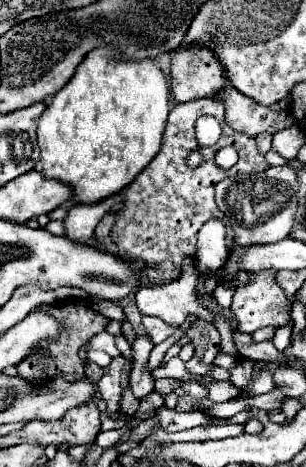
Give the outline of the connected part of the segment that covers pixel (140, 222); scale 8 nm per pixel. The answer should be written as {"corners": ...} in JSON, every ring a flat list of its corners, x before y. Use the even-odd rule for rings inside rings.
{"corners":[[201,98,171,106,163,148,135,178,135,182,125,188,123,208,117,212,115,224,111,228,111,238,125,254,125,258,143,258,145,266,153,266,165,258,173,260,175,266,181,266,183,258,195,256,197,230,211,218,222,219,227,228,227,246,233,248,233,229,215,202,215,186,219,180,235,176,237,172,263,172,269,166,265,158,257,152,255,138,249,138,247,134,239,134,229,128,223,114,223,104,213,98],[203,114,215,116,223,128,221,138,213,146,201,146,195,138,195,120],[225,146,233,146,239,154,237,164,229,170,219,168,213,160,217,150],[193,150,199,150,203,156,203,164,199,164,197,168,187,166,187,156]]}

